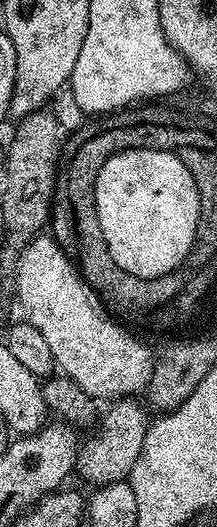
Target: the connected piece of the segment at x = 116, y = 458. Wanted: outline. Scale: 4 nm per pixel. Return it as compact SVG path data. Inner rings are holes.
M125 398L113 399L108 409L103 409L99 417L100 425L96 433L88 440L88 445L79 449L76 457L78 476L88 483L88 486L113 484L119 480L128 480L132 475L134 462L138 462L142 450L142 442L148 433L150 412L139 399ZM104 414L104 417L103 417Z

